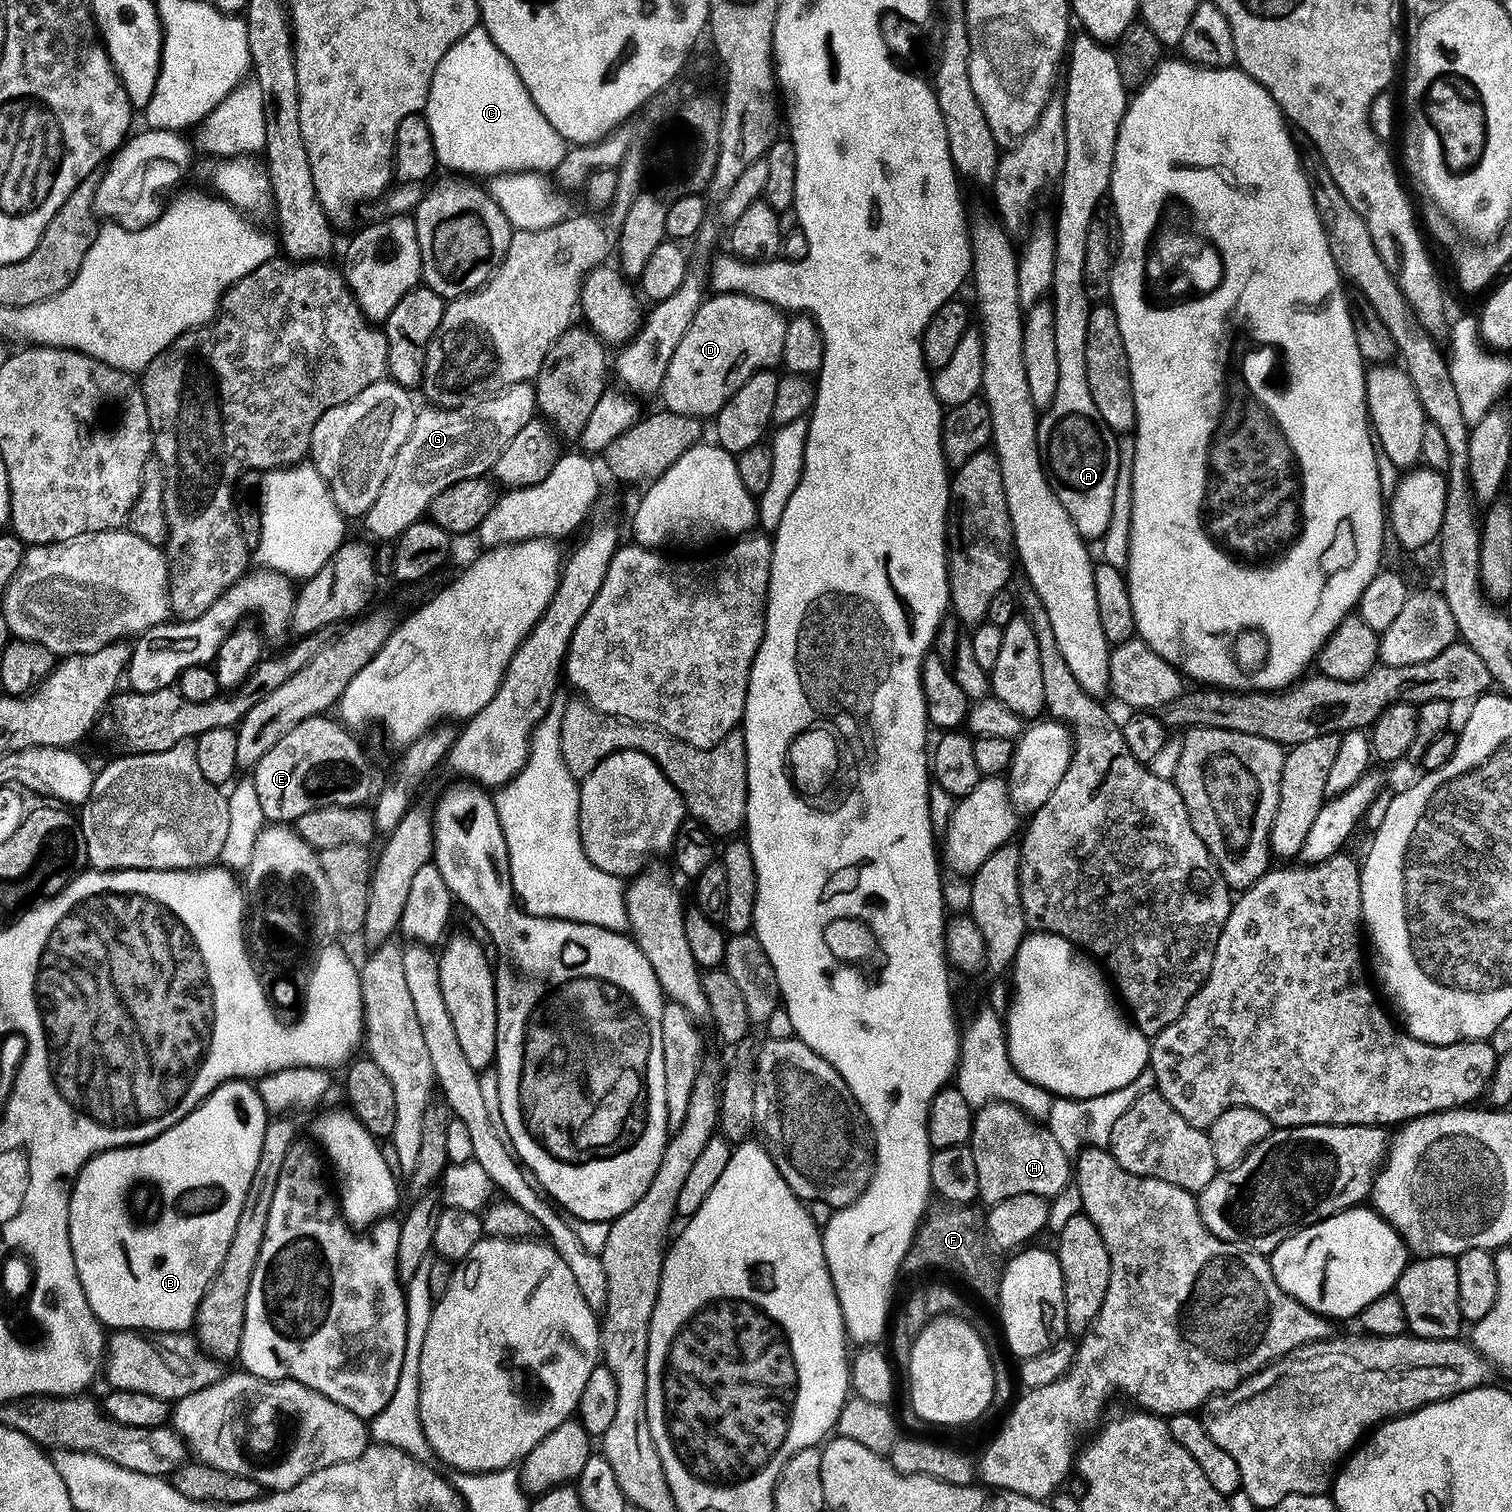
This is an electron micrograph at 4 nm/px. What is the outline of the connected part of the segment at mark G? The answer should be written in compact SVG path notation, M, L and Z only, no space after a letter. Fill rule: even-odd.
M528 382L512 384L503 392L485 395L475 402L461 403L458 408L421 407L416 413L414 426L406 442L402 442L398 454L392 459L386 482L382 482L382 490L378 490L374 506L370 506L368 513L362 517L365 530L380 540L395 541L397 536L429 511L432 500L440 491L453 486L454 482L469 480L471 476L483 477L491 473L492 465L496 463L502 450L506 450L514 434L518 434L518 430L522 430L522 426L526 426L526 422L533 420L536 415L536 390Z

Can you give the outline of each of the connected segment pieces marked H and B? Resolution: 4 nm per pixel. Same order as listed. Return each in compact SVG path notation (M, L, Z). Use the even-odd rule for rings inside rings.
M989 1102L977 1109L968 1147L974 1154L974 1164L977 1167L979 1199L984 1200L988 1206L1024 1193L1036 1194L1050 1200L1059 1195L1072 1178L1070 1156L1062 1150L1049 1129L1008 1102Z
M233 1078L219 1084L194 1111L186 1114L186 1118L182 1118L174 1126L170 1126L170 1130L158 1134L153 1140L99 1152L80 1167L73 1179L68 1198L70 1250L74 1254L74 1266L78 1270L86 1302L90 1302L90 1310L94 1310L101 1324L112 1330L188 1330L193 1327L204 1292L222 1266L226 1250L230 1250L230 1238L234 1238L234 1226L238 1226L238 1214L242 1214L242 1202L246 1202L250 1178L254 1178L254 1166L258 1166L258 1153L262 1151L262 1134L266 1134L269 1119L270 1113L264 1108L257 1085L244 1078Z

